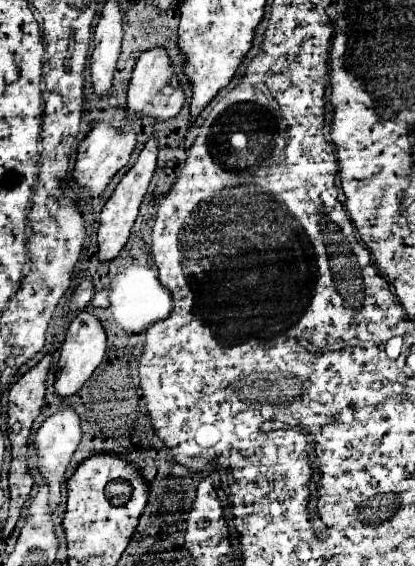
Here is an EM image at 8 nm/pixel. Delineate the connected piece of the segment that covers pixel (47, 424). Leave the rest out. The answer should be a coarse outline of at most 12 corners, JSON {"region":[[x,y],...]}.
{"region":[[62,406],[40,426],[38,468],[52,506],[80,444],[80,416]]}

